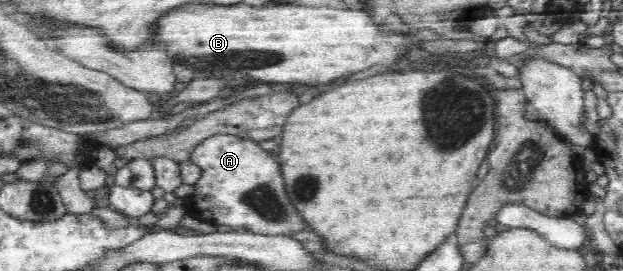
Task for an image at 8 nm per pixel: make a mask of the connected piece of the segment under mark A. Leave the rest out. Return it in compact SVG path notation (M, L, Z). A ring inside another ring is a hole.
M226 132L225 134L214 134L197 144L189 159L201 167L202 173L195 184L195 194L185 198L186 213L197 216L199 220L208 225L209 229L219 224L231 227L233 232L237 232L238 229L247 229L246 232L259 235L288 237L297 232L311 232L301 215L291 206L275 152L261 149L254 140L239 138L235 136L235 133Z

